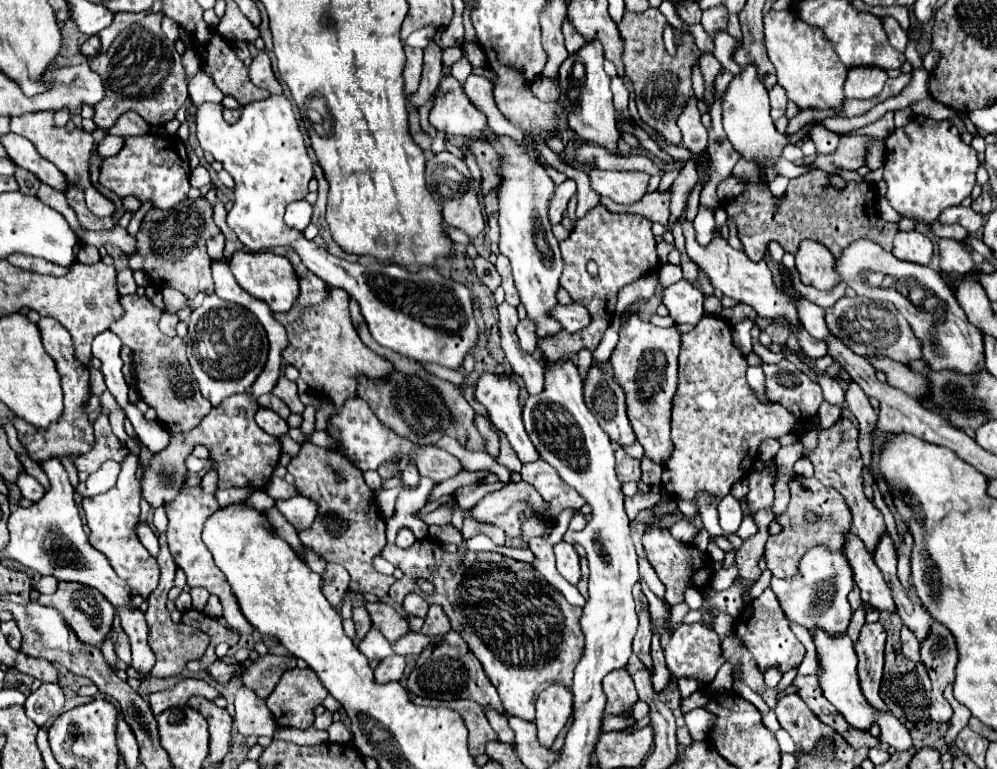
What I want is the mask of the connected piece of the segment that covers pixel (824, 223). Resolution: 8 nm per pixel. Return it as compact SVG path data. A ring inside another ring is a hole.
M810 170L794 180L790 180L784 196L774 196L768 184L746 182L746 190L724 204L726 214L734 220L738 238L744 244L744 252L760 262L768 250L770 242L780 242L790 254L798 252L802 240L816 240L824 244L836 258L840 252L858 238L870 238L878 242L884 250L892 250L896 224L890 224L878 216L876 210L878 194L866 182L846 182L846 188L836 188L830 184L830 174L824 170Z

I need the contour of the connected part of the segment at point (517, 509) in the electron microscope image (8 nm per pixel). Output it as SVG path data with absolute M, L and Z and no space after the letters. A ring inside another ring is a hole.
M508 484L496 492L486 494L472 510L470 516L480 522L500 526L506 536L518 538L520 534L520 512L532 504L536 512L544 508L538 492L530 484Z

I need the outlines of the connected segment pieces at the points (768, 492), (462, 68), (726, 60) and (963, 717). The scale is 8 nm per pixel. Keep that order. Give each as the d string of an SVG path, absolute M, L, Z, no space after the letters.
M766 468L764 472L754 472L748 476L750 492L746 494L748 508L752 508L752 514L770 506L774 500L774 468Z
M463 54L461 59L454 63L451 68L451 75L461 84L464 84L466 78L471 74L472 66Z
M718 30L714 34L714 44L716 44L716 50L714 50L714 56L720 60L722 68L732 73L734 76L740 72L740 67L732 60L732 52L734 52L734 46L736 46L736 40L724 32L724 30Z
M948 686L948 688L944 690L944 696L946 696L946 700L952 704L952 708L954 708L954 714L952 714L952 720L950 720L950 728L948 728L948 732L946 732L946 744L952 746L954 740L956 740L956 734L958 734L964 726L968 726L970 712L968 712L968 708L964 708L964 706L952 696L952 686Z

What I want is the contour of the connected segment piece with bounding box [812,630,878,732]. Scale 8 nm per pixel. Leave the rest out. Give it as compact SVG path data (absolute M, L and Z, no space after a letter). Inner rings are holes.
M816 630L814 636L814 644L816 650L820 652L820 660L822 660L822 674L820 674L820 686L824 696L838 708L838 712L846 718L848 724L852 724L856 730L870 730L872 724L876 724L876 714L878 710L872 708L868 704L868 700L864 698L860 684L858 684L858 674L856 674L856 652L852 646L852 640L848 636L836 636L830 638L828 634L824 634L822 630Z

